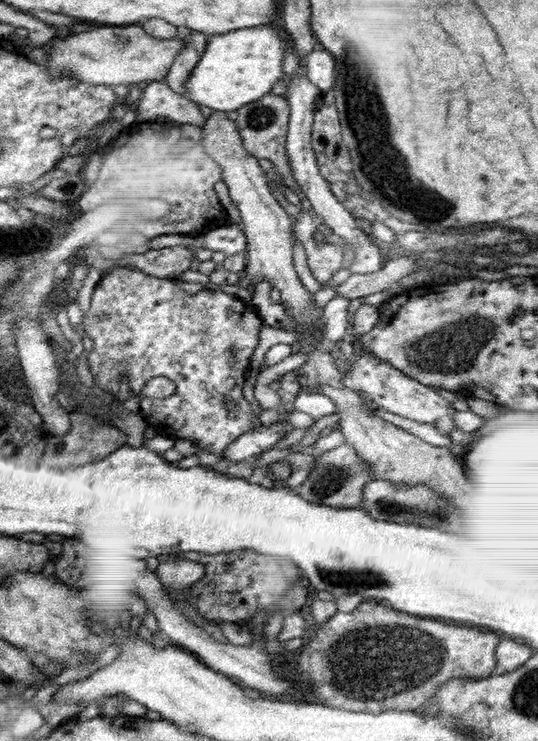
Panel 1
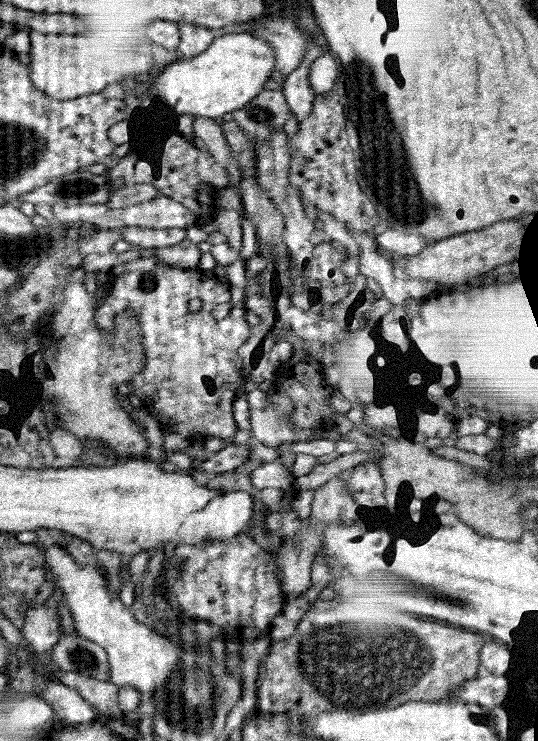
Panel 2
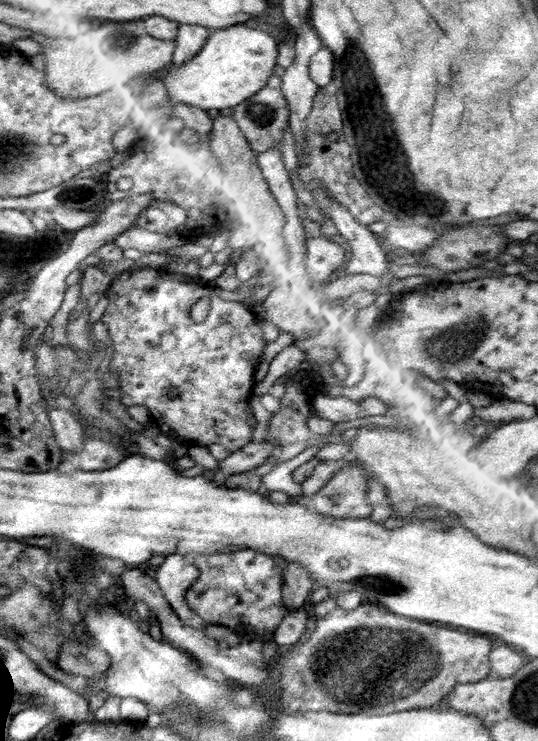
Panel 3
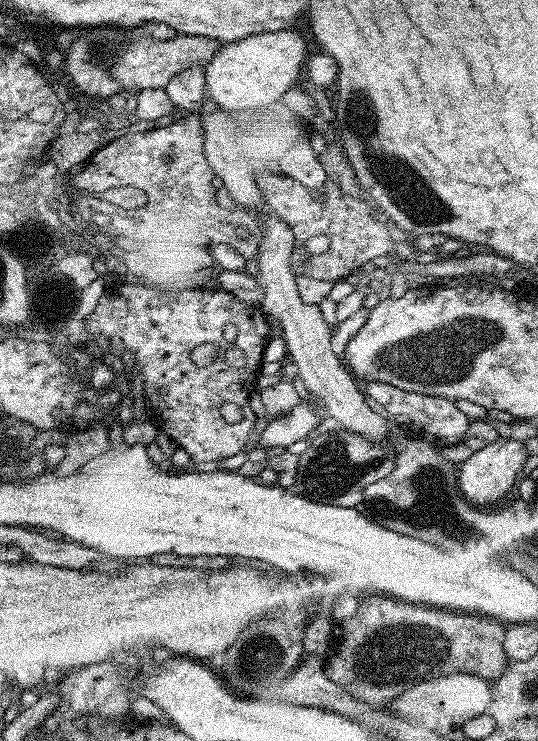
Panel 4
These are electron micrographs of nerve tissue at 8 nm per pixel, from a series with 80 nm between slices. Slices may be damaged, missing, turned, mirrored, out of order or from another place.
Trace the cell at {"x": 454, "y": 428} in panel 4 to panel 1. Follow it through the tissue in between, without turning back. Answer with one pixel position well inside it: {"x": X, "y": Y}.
{"x": 399, "y": 394}

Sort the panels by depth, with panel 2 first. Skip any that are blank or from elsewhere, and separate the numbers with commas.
2, 3, 1, 4

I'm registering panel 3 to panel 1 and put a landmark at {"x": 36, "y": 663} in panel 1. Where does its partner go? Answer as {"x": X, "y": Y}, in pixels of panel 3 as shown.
{"x": 35, "y": 666}

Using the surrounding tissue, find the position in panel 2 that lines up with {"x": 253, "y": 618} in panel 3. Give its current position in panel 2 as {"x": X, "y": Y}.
{"x": 248, "y": 613}

